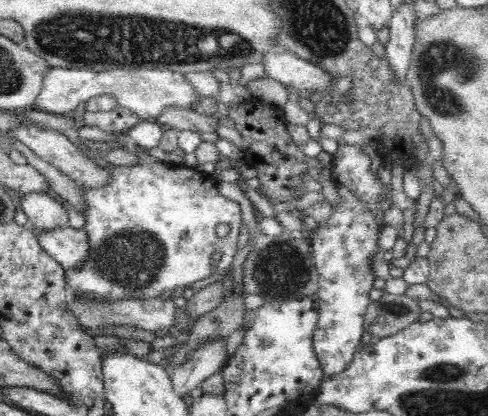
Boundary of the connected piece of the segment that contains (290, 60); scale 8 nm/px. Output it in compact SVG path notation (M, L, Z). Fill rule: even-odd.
M286 50L264 52L260 62L266 77L286 88L304 90L330 90L331 78L312 62L297 57Z

